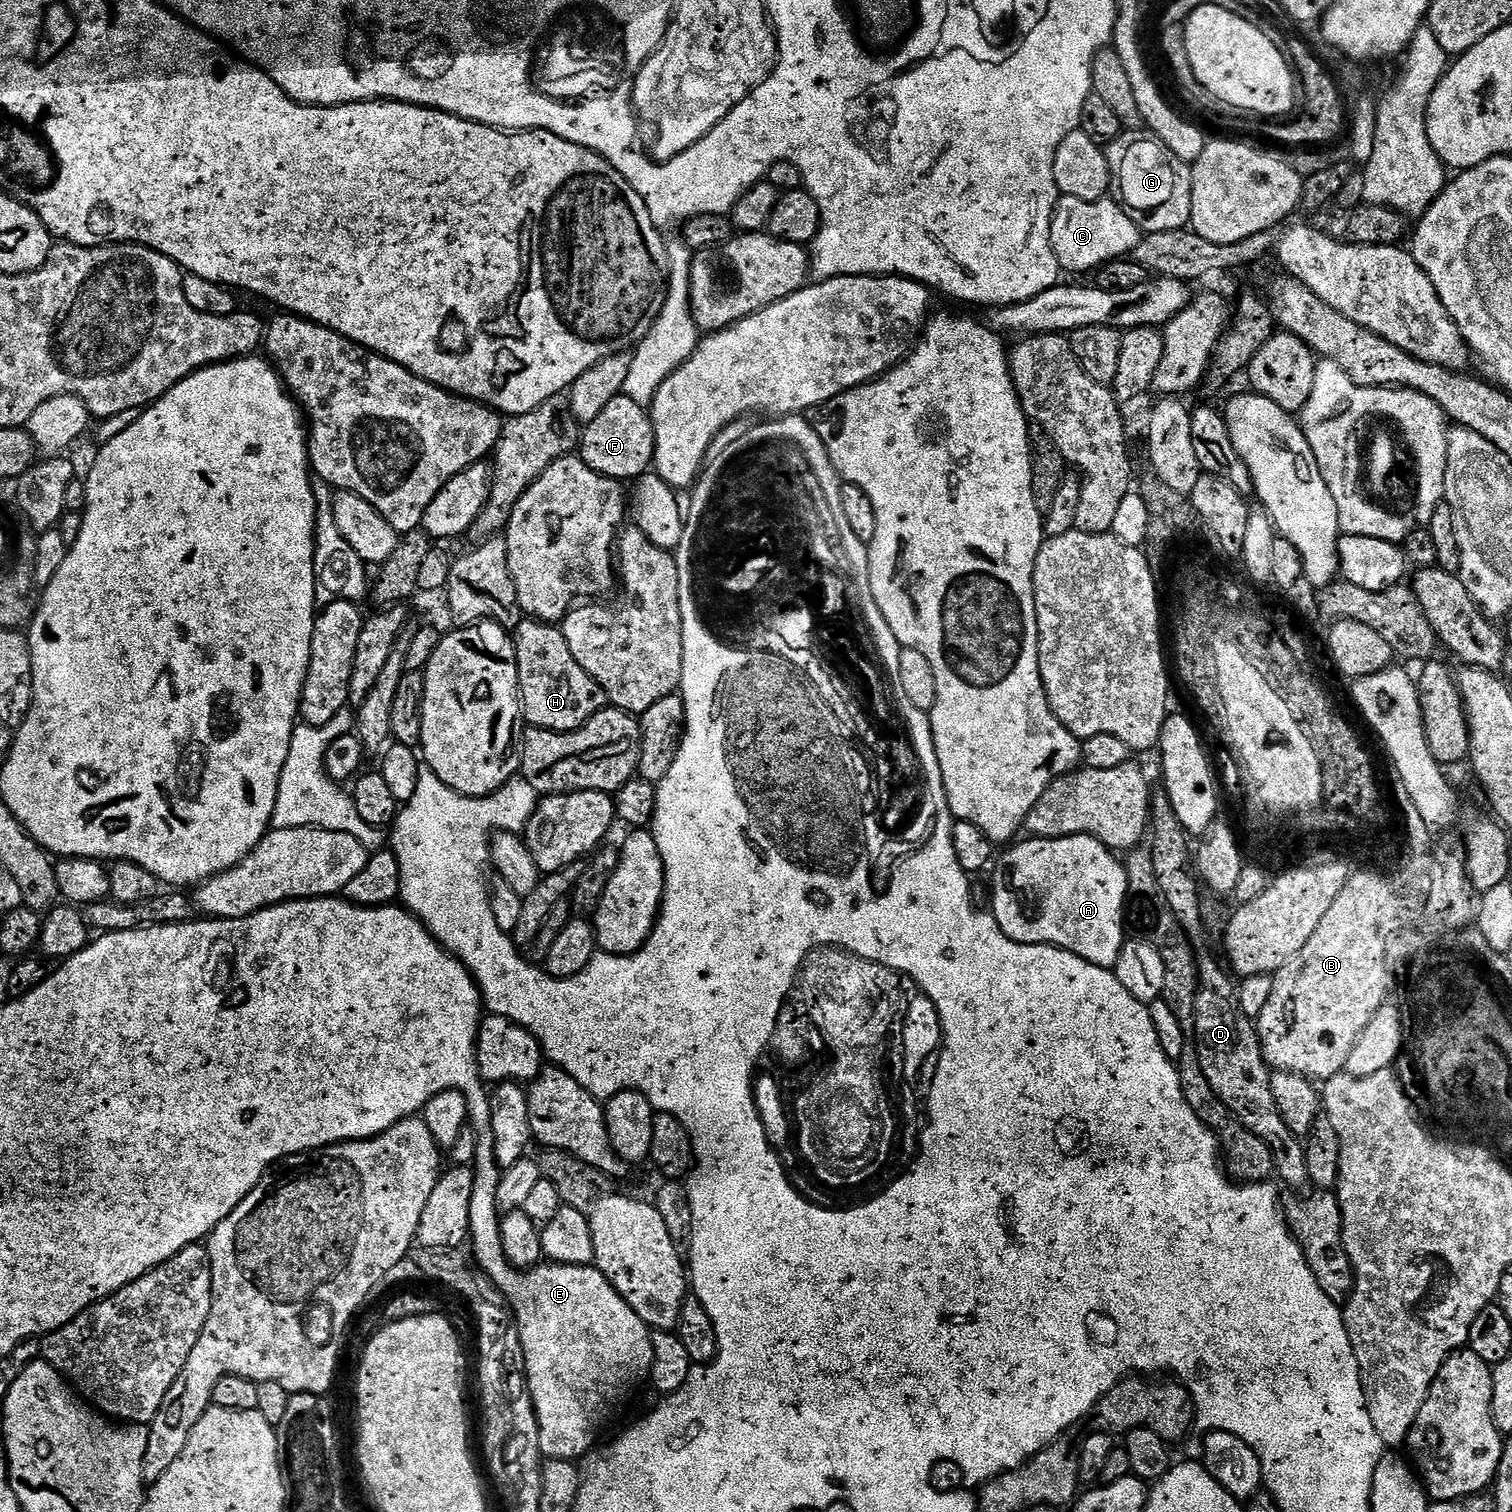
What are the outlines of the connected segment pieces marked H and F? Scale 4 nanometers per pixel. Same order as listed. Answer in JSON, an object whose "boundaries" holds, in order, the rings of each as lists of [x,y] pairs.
{"boundaries":[[[[531,618],[521,619],[520,625],[514,630],[516,646],[516,665],[518,666],[518,682],[520,683],[520,706],[522,720],[525,725],[551,732],[573,732],[581,728],[594,714],[609,707],[606,694],[578,661],[570,654],[570,646],[566,646],[563,631],[556,624],[546,624],[542,620]]],[[[623,394],[616,396],[614,402],[609,402],[602,414],[594,418],[594,422],[583,425],[578,455],[590,470],[621,482],[631,482],[649,471],[656,458],[654,426],[649,409]]]]}

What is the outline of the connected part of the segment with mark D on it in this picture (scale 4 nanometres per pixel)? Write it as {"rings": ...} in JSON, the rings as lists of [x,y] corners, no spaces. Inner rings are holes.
{"rings":[[[1203,955],[1196,962],[1198,979],[1192,1017],[1196,1023],[1194,1039],[1202,1074],[1206,1074],[1206,1082],[1210,1082],[1214,1094],[1218,1094],[1220,1101],[1235,1114],[1238,1122],[1242,1122],[1250,1134],[1258,1134],[1258,1138],[1270,1146],[1278,1176],[1288,1184],[1307,1185],[1308,1154],[1305,1145],[1301,1137],[1294,1135],[1290,1126],[1286,1126],[1282,1110],[1278,1110],[1274,1102],[1274,1090],[1270,1090],[1272,1072],[1264,1060],[1260,1034],[1253,1020],[1242,1014],[1236,993],[1237,981],[1230,975],[1229,969],[1221,964],[1214,957]]]}

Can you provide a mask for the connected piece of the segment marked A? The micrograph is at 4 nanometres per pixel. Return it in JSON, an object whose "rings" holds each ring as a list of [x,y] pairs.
{"rings":[[[1063,836],[1062,838],[1050,838],[1049,840],[1041,840],[1039,838],[1027,839],[1022,841],[1021,844],[1013,843],[1011,845],[1013,848],[1001,860],[999,857],[994,864],[996,873],[992,876],[992,905],[990,905],[990,911],[992,917],[998,922],[1000,929],[1011,940],[1019,944],[1049,944],[1055,948],[1078,954],[1078,958],[1082,958],[1094,966],[1115,969],[1118,962],[1118,954],[1122,954],[1122,946],[1126,939],[1126,933],[1124,933],[1124,928],[1126,929],[1126,905],[1130,900],[1128,875],[1124,869],[1124,864],[1121,861],[1116,861],[1118,859],[1117,853],[1113,849],[1107,848],[1102,841],[1094,836]]]}

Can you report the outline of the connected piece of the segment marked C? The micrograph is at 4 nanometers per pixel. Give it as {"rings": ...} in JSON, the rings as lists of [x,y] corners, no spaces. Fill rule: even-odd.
{"rings":[[[1061,195],[1052,215],[1050,240],[1054,254],[1065,273],[1091,273],[1112,260],[1131,257],[1140,241],[1142,229],[1136,225],[1128,209],[1113,200],[1105,198],[1086,202],[1082,198]]]}

